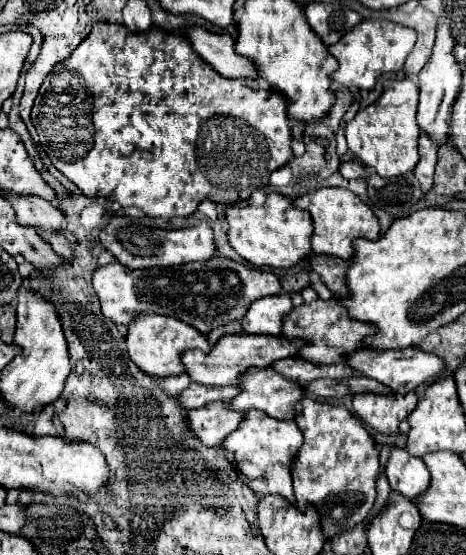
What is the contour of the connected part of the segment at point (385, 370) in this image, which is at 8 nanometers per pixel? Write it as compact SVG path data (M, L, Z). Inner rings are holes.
M408 346L408 350L384 350L384 354L376 354L376 350L358 350L348 356L348 364L360 374L378 380L380 384L392 388L396 394L408 394L416 392L420 386L424 386L428 380L440 376L446 368L446 362L442 362L440 356L424 352L416 346Z

